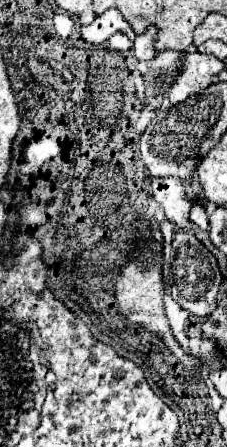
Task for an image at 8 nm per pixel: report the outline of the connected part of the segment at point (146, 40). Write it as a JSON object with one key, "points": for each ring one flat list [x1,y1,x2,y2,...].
{"points":[[143,34,143,36,135,38,135,42,133,42,133,56,137,60,143,60,143,62,151,62,155,58,153,36,151,34]]}

